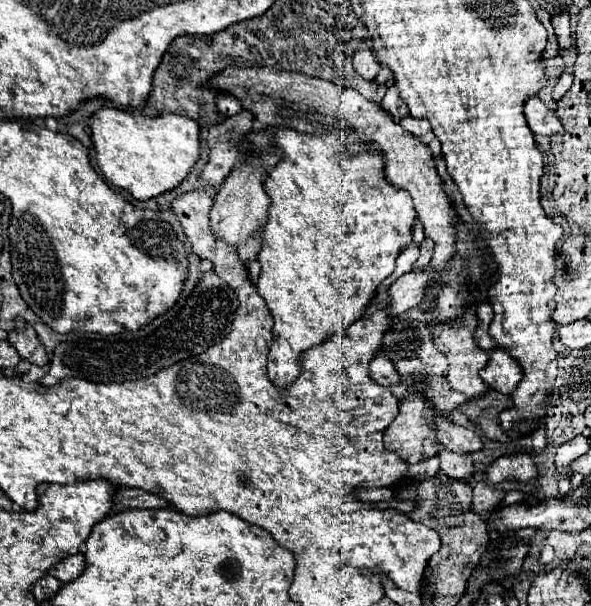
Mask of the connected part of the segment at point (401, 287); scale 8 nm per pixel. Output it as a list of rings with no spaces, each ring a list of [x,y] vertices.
[[[424,267],[424,269],[404,273],[398,281],[394,281],[390,285],[390,291],[388,291],[390,315],[398,317],[408,309],[418,307],[430,279],[432,279],[432,269]]]

